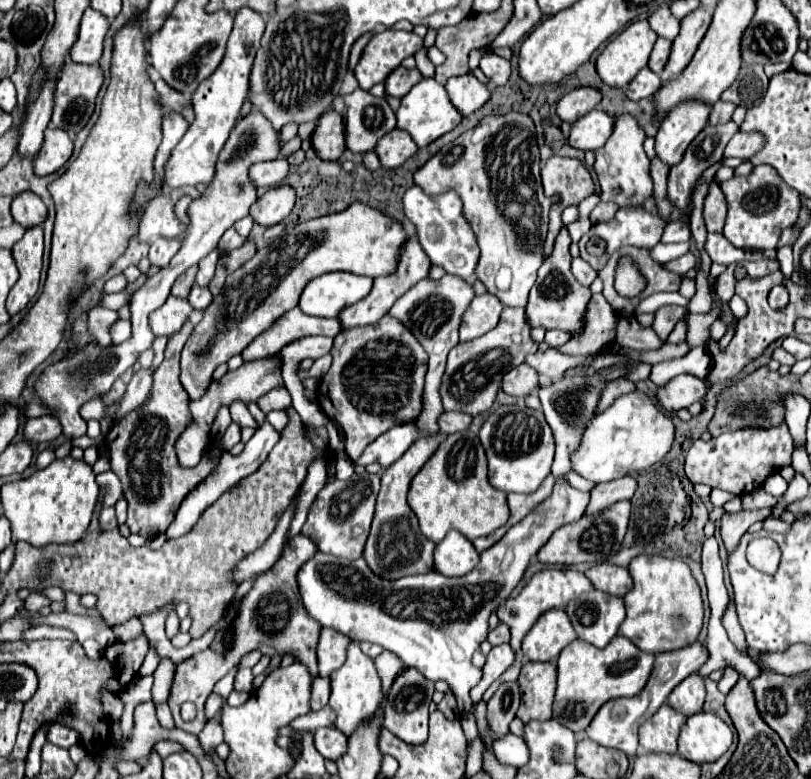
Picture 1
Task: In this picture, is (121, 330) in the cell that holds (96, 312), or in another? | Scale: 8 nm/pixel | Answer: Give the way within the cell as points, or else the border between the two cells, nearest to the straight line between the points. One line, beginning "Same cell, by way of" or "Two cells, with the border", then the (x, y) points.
Two cells, with the border (112, 343), (110, 326), (113, 326), (115, 324), (115, 321), (118, 320), (118, 318)

